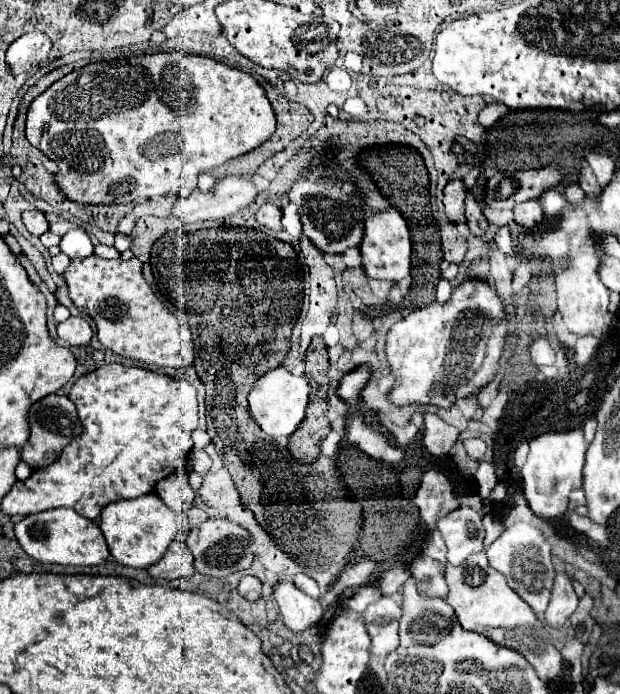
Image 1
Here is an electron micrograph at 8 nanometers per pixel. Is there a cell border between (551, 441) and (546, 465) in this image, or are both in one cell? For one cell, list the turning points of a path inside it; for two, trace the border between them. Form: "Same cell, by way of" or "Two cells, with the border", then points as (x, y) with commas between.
Same cell, by way of (549, 453)

